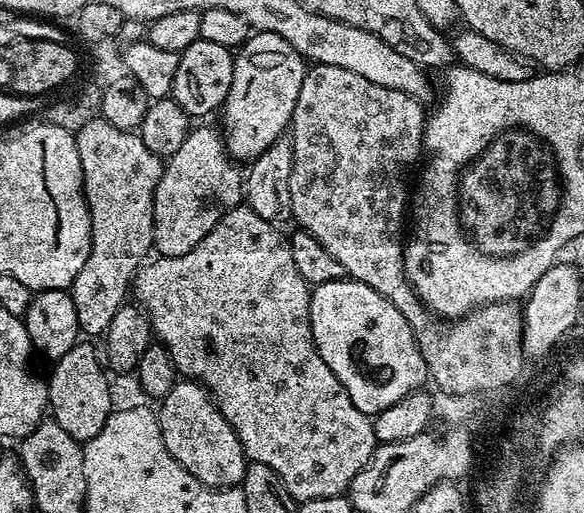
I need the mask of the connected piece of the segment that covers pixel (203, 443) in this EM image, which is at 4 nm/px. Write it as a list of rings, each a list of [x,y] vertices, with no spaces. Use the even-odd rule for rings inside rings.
[[[176,381],[173,389],[158,404],[157,414],[161,437],[165,441],[165,449],[169,449],[171,456],[197,481],[207,487],[240,486],[245,477],[245,469],[249,462],[247,454],[243,452],[241,441],[225,421],[215,404],[210,391],[201,383],[194,381]]]

